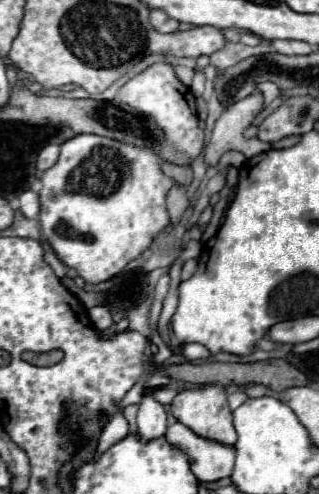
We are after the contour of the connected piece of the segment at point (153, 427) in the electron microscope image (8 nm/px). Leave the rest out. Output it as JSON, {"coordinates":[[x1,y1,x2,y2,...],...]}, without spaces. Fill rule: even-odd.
{"coordinates":[[144,395,138,411,138,437,140,441,154,441,166,433,166,411,150,395]]}

